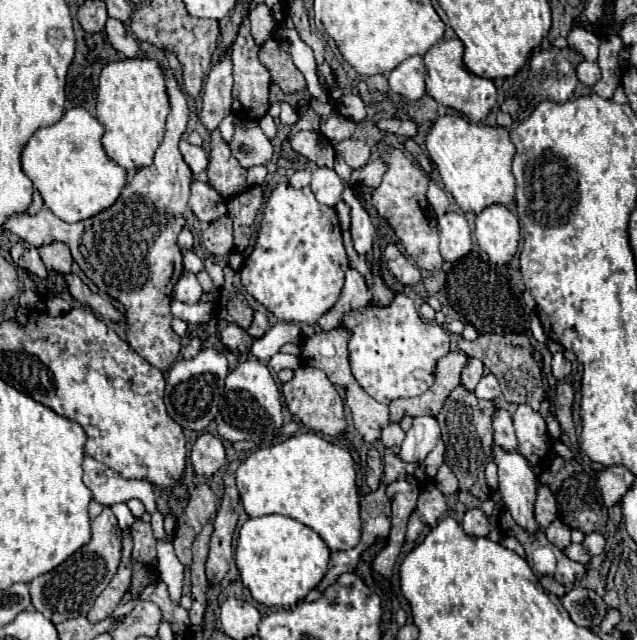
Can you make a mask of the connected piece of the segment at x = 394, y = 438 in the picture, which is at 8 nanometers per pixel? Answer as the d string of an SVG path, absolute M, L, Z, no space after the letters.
M391 423L391 425L387 425L383 429L381 441L383 441L385 447L395 447L395 445L401 445L403 443L403 437L405 437L405 431L397 423Z

